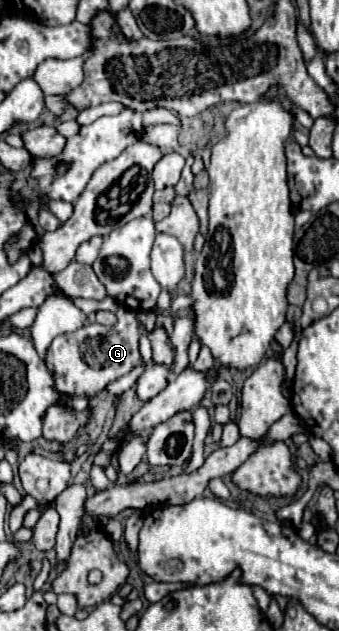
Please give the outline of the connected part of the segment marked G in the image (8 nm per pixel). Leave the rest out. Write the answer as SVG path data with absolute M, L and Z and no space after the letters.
M120 307L116 311L116 317L118 321L112 327L100 323L84 325L76 333L66 333L52 341L46 355L46 365L56 379L56 389L60 393L94 397L108 383L116 381L122 375L128 375L140 363L138 353L140 323L134 311L128 311L128 307Z

